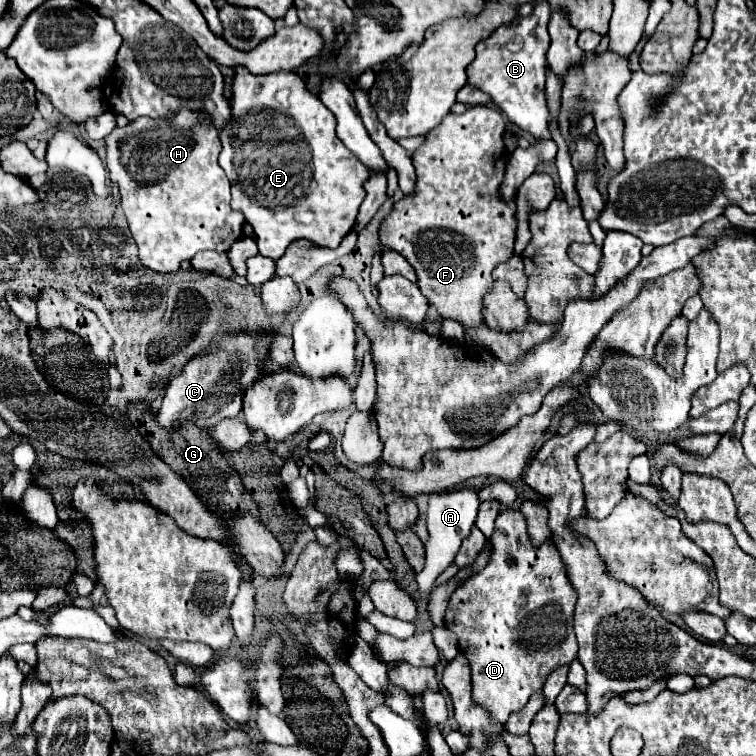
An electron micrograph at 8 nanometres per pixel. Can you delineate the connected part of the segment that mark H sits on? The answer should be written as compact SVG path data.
M182 108L172 122L142 116L124 128L114 128L104 140L110 180L118 184L122 210L138 246L140 262L146 268L162 274L176 272L180 262L190 260L196 252L228 252L230 246L244 236L246 220L242 212L230 208L230 182L218 164L222 152L218 130L210 126L202 114Z

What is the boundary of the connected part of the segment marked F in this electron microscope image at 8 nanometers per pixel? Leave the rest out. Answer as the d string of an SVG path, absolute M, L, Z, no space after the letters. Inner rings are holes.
M470 106L464 114L448 114L434 130L428 132L424 148L412 154L416 168L416 192L402 196L394 204L394 212L384 220L380 228L380 240L384 246L402 254L416 270L418 286L432 306L438 308L442 318L452 318L464 328L484 324L482 298L492 290L492 270L498 262L508 260L514 254L514 200L502 202L496 192L506 170L506 150L502 136L506 132L504 116L494 106Z

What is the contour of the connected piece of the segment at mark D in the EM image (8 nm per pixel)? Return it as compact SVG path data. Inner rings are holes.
M508 508L498 514L490 546L492 552L488 564L454 590L446 608L444 626L458 636L460 652L464 652L470 662L474 704L482 706L496 722L504 724L512 712L518 712L528 698L542 688L552 670L566 666L576 658L578 644L572 628L576 590L566 578L566 568L562 566L556 546L552 542L544 542L540 548L530 544L526 520L518 510Z

